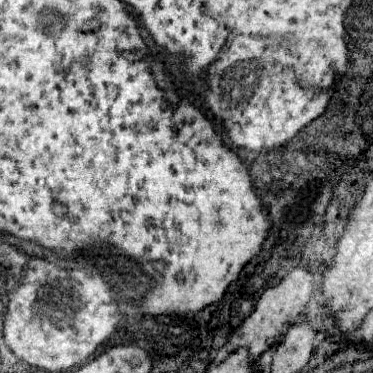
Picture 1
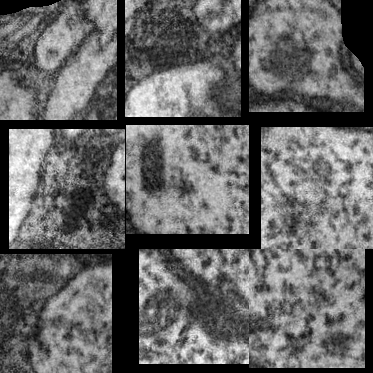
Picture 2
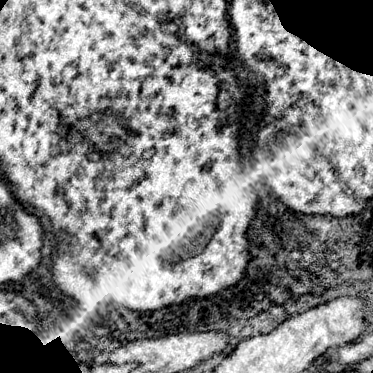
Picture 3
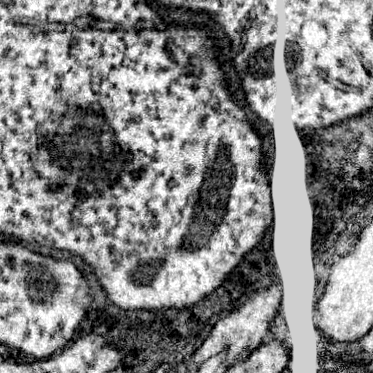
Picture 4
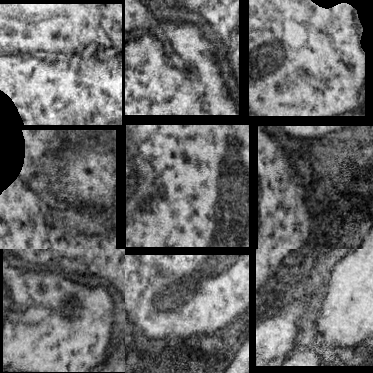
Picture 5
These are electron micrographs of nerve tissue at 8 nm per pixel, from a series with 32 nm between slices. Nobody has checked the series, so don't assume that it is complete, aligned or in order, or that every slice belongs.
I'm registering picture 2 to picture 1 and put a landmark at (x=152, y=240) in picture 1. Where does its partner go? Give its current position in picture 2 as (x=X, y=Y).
(x=215, y=133)

